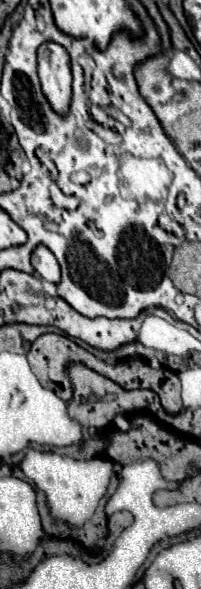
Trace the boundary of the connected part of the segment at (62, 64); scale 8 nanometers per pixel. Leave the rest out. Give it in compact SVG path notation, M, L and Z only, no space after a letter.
M44 43L38 49L38 73L42 93L58 115L68 115L72 101L72 73L66 51L56 43Z

